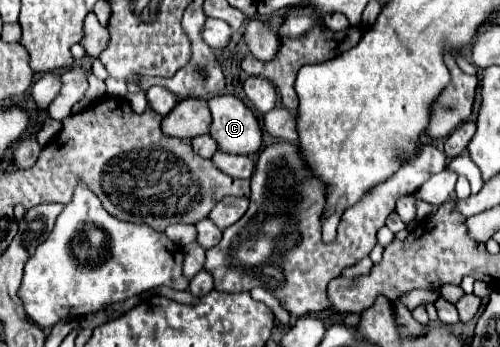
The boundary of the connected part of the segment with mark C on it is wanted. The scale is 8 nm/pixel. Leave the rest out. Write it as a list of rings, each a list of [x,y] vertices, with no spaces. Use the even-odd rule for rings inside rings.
[[[233,95],[213,97],[209,101],[213,115],[211,137],[219,143],[219,149],[235,155],[253,155],[261,147],[261,125],[253,111]]]

